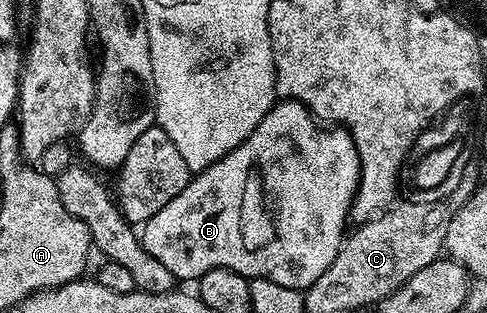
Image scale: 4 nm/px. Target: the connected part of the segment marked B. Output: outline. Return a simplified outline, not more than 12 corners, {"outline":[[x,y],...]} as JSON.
{"outline":[[279,99],[141,225],[179,281],[305,290],[341,250],[350,133]]}

